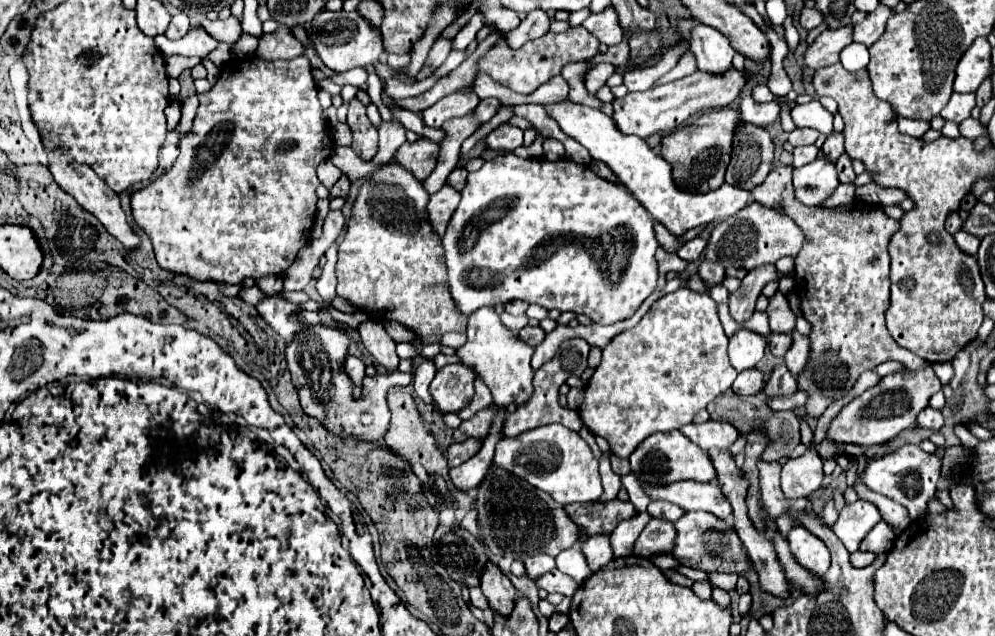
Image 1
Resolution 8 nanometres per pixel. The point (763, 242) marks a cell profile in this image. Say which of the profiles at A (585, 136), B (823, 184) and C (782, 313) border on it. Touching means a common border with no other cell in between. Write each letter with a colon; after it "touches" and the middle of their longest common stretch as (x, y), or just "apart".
A: touches (736, 212)
B: apart
C: apart

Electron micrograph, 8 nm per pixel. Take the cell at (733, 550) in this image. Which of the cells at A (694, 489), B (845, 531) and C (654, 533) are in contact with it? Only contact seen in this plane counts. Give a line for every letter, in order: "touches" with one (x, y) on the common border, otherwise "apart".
A: touches (709, 512)
B: apart
C: touches (675, 537)

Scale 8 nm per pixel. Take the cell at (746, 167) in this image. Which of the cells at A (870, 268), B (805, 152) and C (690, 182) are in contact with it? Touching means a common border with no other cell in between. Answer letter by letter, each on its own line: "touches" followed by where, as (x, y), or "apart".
A: touches (763, 181)
B: apart
C: touches (731, 153)

